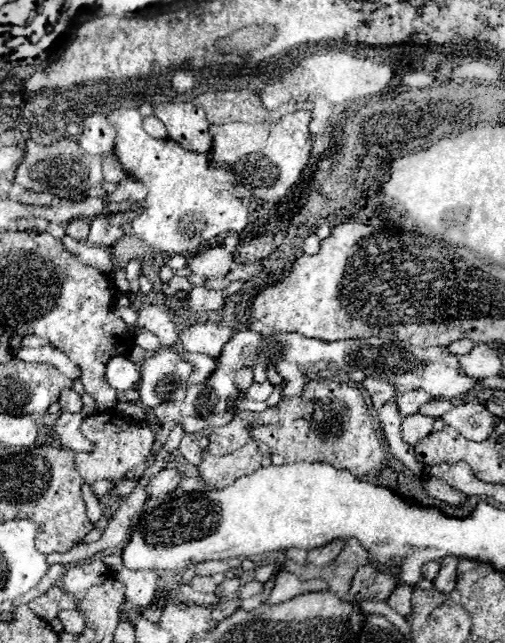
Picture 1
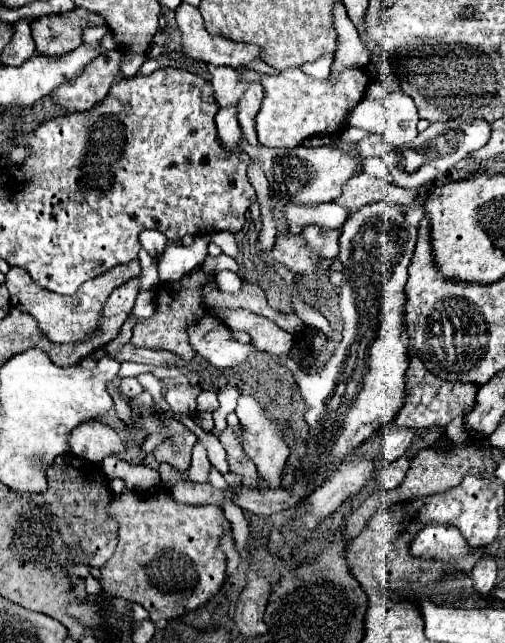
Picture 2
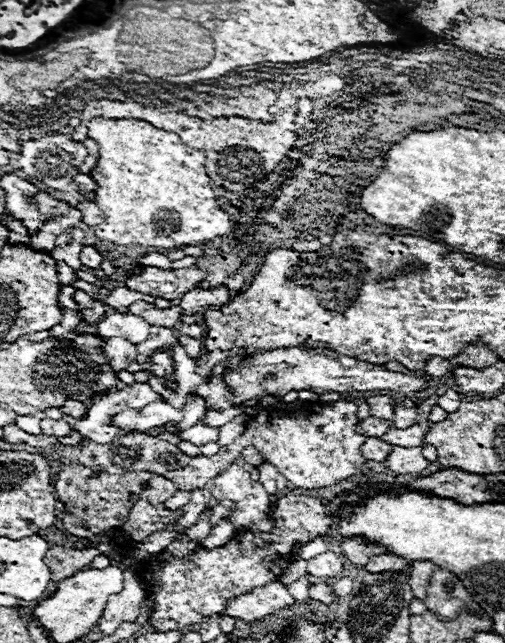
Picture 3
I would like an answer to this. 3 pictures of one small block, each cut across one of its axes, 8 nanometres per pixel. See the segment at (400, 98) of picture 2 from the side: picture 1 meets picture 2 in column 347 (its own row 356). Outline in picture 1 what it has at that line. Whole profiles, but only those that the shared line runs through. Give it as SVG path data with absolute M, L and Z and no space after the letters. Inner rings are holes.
M116 356L108 362L106 366L106 380L112 388L116 388L118 392L124 392L128 388L134 388L140 380L140 370L138 366L134 366L134 362L130 362L124 356Z

